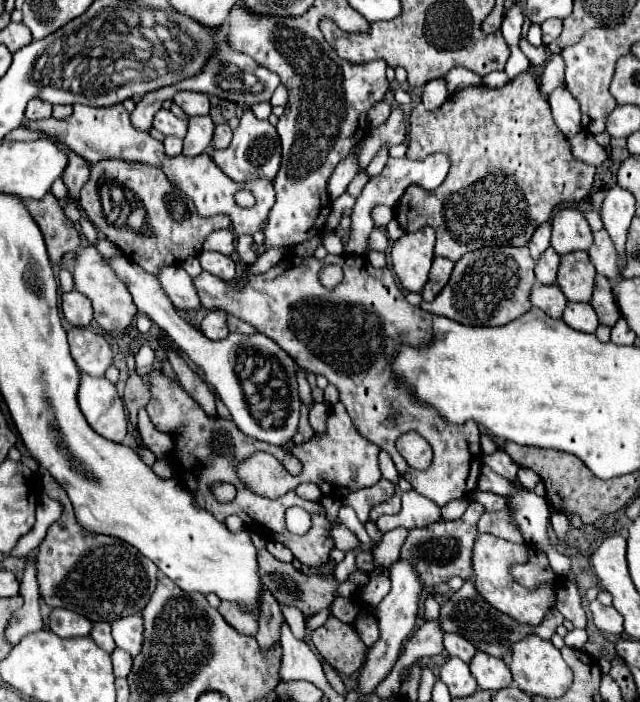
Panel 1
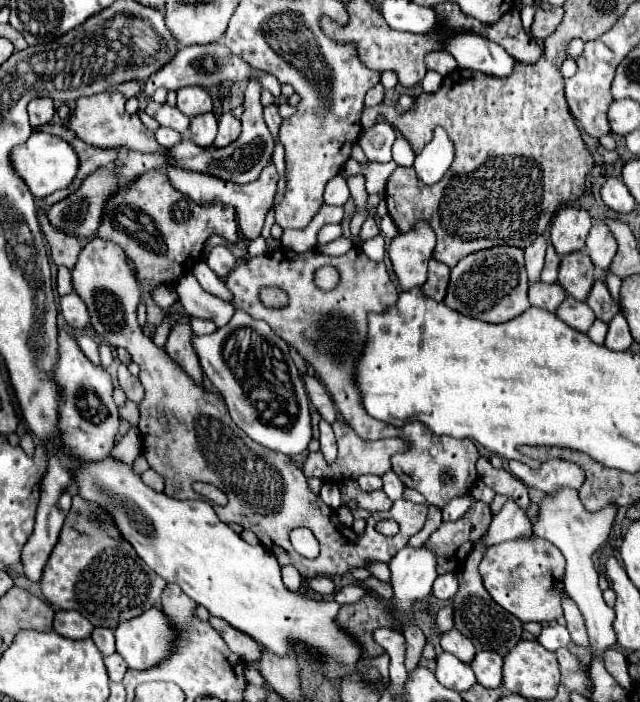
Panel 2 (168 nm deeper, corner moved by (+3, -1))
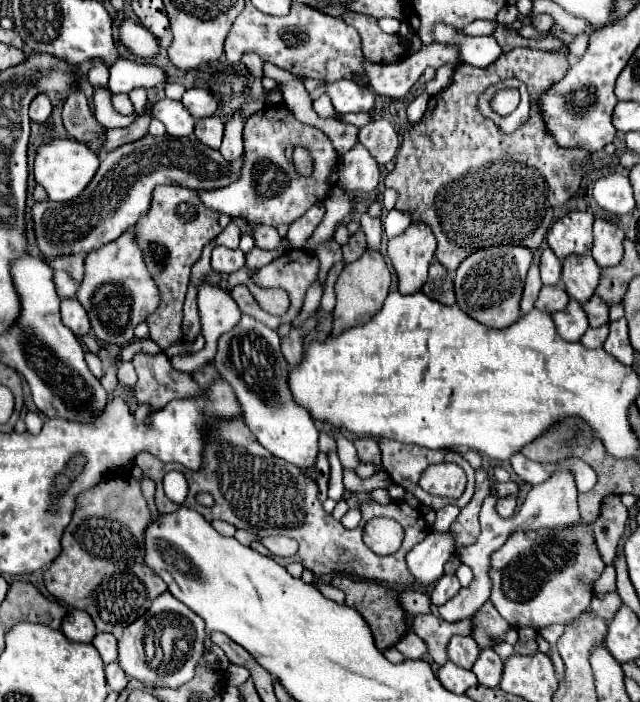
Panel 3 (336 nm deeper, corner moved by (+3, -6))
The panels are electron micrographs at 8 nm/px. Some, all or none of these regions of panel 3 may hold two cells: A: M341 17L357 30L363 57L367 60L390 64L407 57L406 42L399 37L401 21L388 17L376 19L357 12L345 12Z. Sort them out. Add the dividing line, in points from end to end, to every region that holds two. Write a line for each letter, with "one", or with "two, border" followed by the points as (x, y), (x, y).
A: two, border (378, 19), (377, 23), (384, 31), (398, 35)

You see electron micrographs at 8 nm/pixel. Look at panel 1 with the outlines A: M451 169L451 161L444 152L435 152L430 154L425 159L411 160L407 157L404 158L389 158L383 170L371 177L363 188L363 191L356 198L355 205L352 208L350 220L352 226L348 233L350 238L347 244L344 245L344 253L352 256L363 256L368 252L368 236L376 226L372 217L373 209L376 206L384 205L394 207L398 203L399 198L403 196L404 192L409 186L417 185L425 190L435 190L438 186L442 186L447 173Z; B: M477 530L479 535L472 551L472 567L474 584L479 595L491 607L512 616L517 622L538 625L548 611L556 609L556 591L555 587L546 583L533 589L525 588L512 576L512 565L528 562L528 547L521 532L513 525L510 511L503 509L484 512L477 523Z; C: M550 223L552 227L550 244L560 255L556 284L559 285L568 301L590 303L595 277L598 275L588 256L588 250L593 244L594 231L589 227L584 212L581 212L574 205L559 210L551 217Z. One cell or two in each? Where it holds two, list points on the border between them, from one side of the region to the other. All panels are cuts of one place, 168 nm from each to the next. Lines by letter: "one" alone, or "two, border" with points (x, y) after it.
A: one
B: two, border (479, 535), (481, 533), (491, 533), (508, 541), (524, 543)
C: two, border (587, 251), (578, 249), (560, 256)

